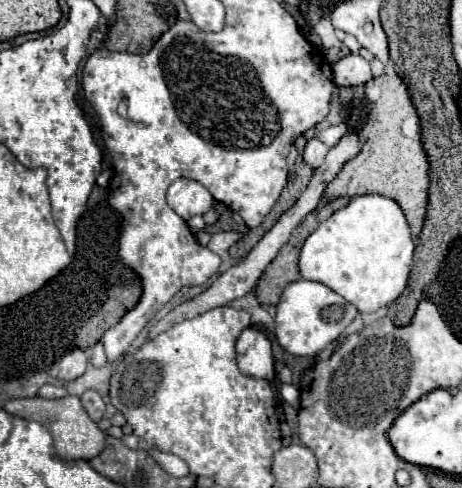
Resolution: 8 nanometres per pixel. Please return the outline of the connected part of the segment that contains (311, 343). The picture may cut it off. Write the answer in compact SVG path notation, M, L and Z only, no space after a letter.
M298 279L284 289L280 303L276 305L276 339L292 355L316 357L330 341L334 341L344 331L344 327L354 321L356 313L358 309L352 303L348 303L326 285L318 281Z

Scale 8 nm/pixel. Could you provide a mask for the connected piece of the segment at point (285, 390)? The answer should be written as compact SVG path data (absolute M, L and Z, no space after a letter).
M281 384L280 394L285 402L298 408L300 406L300 389L293 384Z

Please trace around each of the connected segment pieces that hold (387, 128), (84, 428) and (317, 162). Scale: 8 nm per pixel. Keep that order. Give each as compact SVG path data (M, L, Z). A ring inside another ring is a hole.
M380 75L366 85L338 87L340 107L348 111L346 125L360 137L360 153L346 161L336 179L326 187L324 199L356 197L378 193L394 199L412 229L412 239L419 241L428 205L429 162L420 141L420 119L410 101L408 85L394 75Z
M62 397L62 399L12 399L4 405L4 409L16 417L32 419L42 423L54 437L54 449L64 459L92 459L104 449L104 433L98 429L98 425L88 417L78 397Z
M312 137L312 139L306 143L306 149L304 149L302 159L304 159L304 163L306 163L310 169L318 169L318 167L322 165L326 153L328 153L328 147L326 147L318 137Z

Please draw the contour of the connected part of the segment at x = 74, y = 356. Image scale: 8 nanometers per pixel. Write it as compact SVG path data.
M76 349L76 351L70 351L68 355L64 355L62 359L58 359L50 367L50 375L60 381L74 381L76 377L80 377L86 371L86 367L88 367L86 353Z

